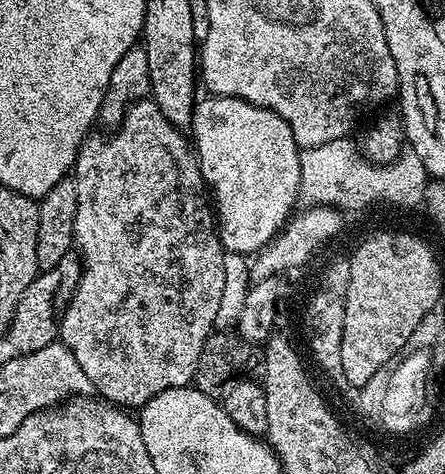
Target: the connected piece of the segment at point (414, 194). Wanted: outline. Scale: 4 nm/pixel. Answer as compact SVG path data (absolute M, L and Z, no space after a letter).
M350 137L308 148L300 156L298 199L307 206L318 204L343 212L357 212L381 201L395 206L413 206L424 201L429 175L419 156L405 150L390 164L375 164L367 159Z

